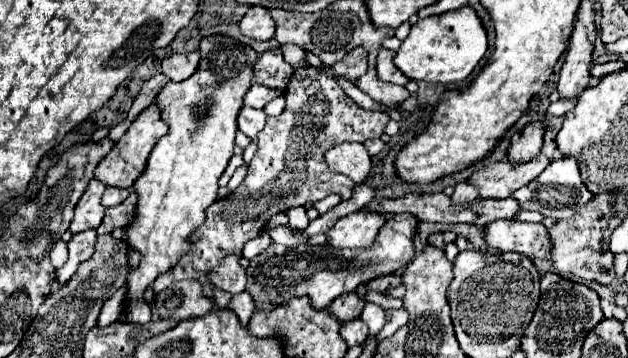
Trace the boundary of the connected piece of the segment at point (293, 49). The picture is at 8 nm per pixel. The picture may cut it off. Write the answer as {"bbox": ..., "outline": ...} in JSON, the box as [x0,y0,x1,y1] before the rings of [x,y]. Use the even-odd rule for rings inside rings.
{"bbox":[281,44,307,70],"outline":[[[285,44],[285,46],[281,46],[281,50],[283,50],[283,58],[291,64],[291,68],[293,68],[293,70],[297,70],[299,66],[305,66],[305,64],[307,64],[305,52],[303,52],[299,46]]]}

